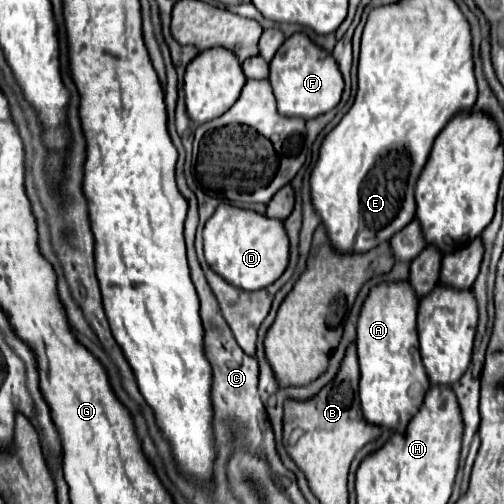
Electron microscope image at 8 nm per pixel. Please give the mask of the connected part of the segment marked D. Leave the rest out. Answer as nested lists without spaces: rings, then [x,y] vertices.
[[[220,204],[204,226],[204,256],[210,268],[230,284],[244,290],[266,288],[282,276],[288,266],[290,242],[282,220],[268,218],[254,210]]]

